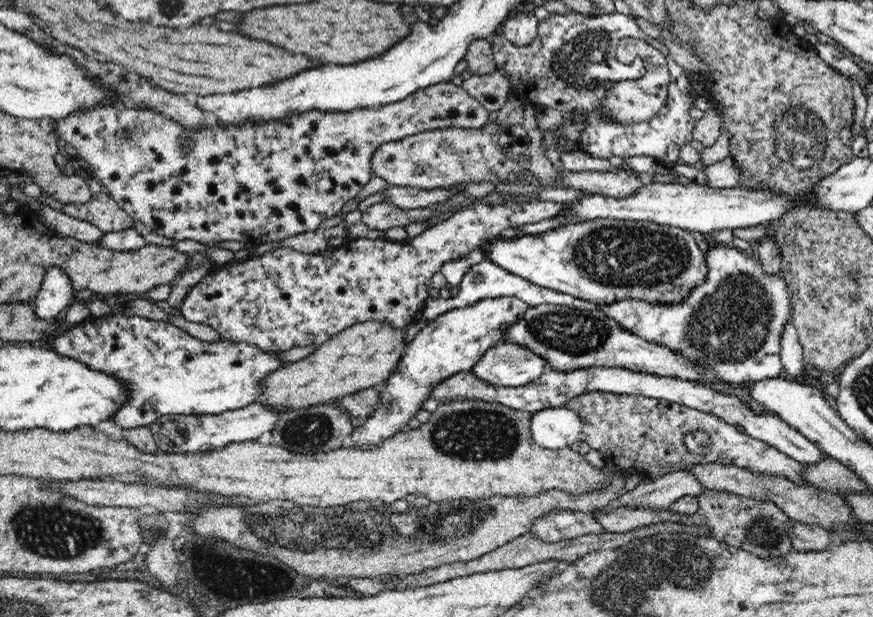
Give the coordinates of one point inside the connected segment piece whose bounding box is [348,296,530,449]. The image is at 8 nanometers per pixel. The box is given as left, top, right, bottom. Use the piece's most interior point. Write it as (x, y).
(453, 342)

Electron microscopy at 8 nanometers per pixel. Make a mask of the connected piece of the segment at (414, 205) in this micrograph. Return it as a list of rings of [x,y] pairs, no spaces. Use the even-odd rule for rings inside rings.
[[[389,185],[383,191],[384,201],[402,210],[414,210],[431,206],[434,202],[446,202],[450,196],[458,194],[464,189],[464,185],[451,189],[426,190],[412,187]]]

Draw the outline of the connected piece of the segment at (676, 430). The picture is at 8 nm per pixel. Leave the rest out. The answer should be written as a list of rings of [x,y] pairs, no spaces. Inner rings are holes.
[[[594,390],[566,400],[563,406],[576,412],[582,419],[580,439],[589,444],[590,448],[602,452],[611,466],[617,466],[626,472],[634,469],[656,477],[672,471],[682,471],[694,465],[722,463],[752,472],[784,477],[798,485],[812,485],[803,476],[804,464],[777,448],[752,438],[748,433],[740,432],[735,425],[728,424],[719,416],[684,404],[642,394]],[[692,430],[709,433],[712,444],[705,455],[686,451],[684,434]]]

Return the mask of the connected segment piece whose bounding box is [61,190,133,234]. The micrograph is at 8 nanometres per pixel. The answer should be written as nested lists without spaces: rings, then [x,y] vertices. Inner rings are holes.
[[[105,190],[93,193],[92,198],[84,204],[62,204],[61,211],[74,219],[97,226],[105,234],[133,227],[133,219]]]

